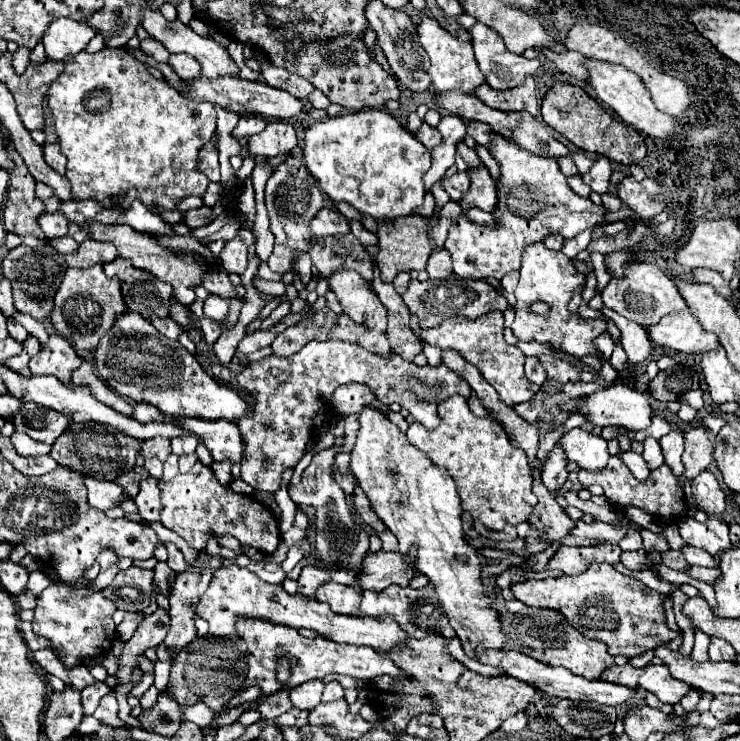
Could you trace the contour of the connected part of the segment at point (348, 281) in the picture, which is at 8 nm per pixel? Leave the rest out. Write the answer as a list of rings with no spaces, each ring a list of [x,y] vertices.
[[[338,271],[330,277],[330,289],[336,293],[344,313],[368,329],[386,331],[386,307],[372,287],[356,271]]]

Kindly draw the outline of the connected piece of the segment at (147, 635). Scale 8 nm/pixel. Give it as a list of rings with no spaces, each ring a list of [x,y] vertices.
[[[160,607],[140,623],[134,637],[130,641],[126,641],[122,655],[118,657],[118,673],[116,673],[118,683],[116,683],[116,687],[132,681],[132,673],[140,667],[138,657],[144,655],[146,649],[162,645],[168,629],[170,629],[170,615]]]

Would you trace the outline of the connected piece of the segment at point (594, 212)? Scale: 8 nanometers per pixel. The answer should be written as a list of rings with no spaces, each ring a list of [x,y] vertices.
[[[490,133],[492,141],[488,151],[500,165],[500,175],[496,183],[498,203],[494,209],[494,229],[482,223],[470,221],[464,213],[450,225],[446,237],[446,249],[450,251],[454,273],[462,279],[502,279],[506,273],[520,269],[522,253],[534,241],[542,241],[548,233],[560,233],[562,237],[574,237],[584,229],[596,229],[602,223],[606,209],[594,205],[590,199],[576,195],[554,157],[534,155],[518,147],[518,143],[502,137],[500,133]]]

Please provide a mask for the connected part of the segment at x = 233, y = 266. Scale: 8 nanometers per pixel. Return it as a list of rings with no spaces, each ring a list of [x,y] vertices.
[[[234,237],[232,241],[228,241],[220,253],[220,261],[224,265],[224,269],[228,273],[234,273],[234,275],[242,275],[244,269],[246,269],[246,255],[248,255],[248,249],[246,245],[242,243],[240,237]]]

